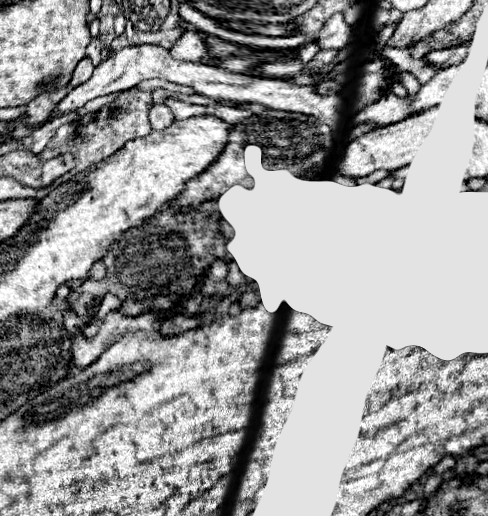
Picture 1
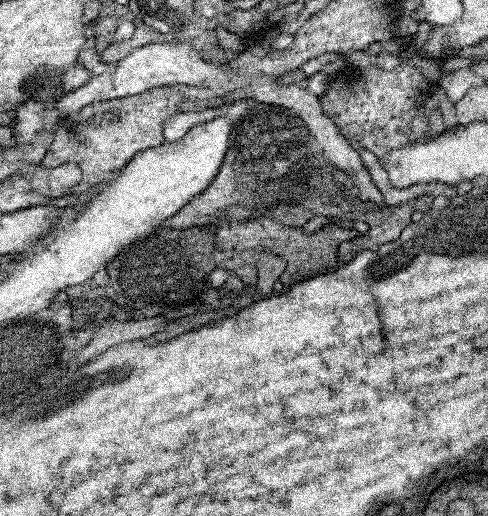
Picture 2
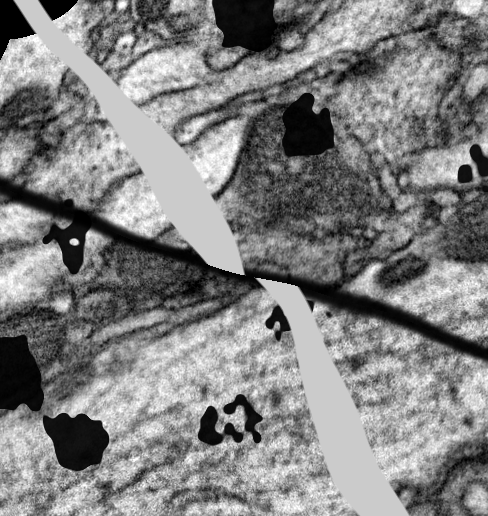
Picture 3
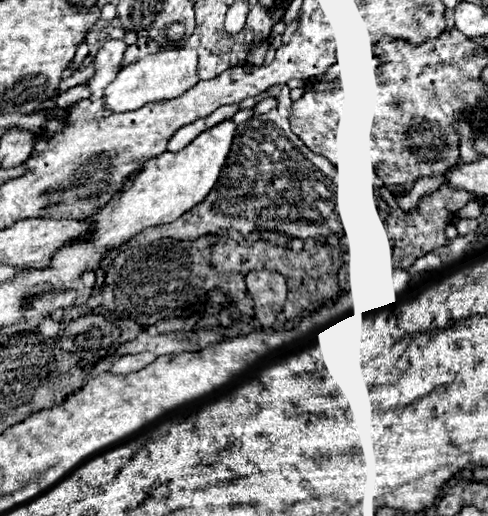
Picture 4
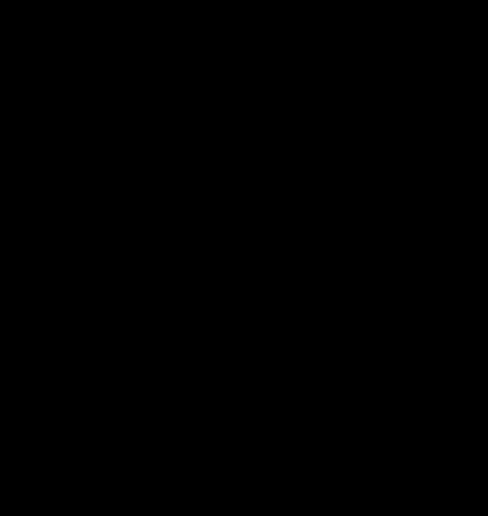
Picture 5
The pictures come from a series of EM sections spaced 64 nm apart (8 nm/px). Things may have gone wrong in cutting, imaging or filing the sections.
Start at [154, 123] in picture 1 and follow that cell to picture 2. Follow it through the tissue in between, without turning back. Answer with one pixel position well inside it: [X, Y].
[179, 125]

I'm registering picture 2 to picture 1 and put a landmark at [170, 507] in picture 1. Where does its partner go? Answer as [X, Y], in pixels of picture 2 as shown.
[153, 508]

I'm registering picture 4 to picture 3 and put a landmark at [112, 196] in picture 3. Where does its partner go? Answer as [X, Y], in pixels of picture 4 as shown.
[132, 176]

